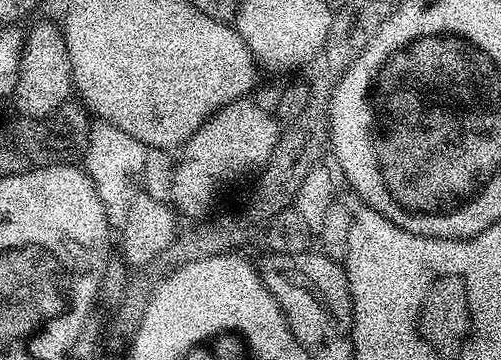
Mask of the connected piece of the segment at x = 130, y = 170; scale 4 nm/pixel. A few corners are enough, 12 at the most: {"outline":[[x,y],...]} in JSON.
{"outline":[[113,122],[91,123],[82,169],[109,227],[141,193],[148,150]]}

